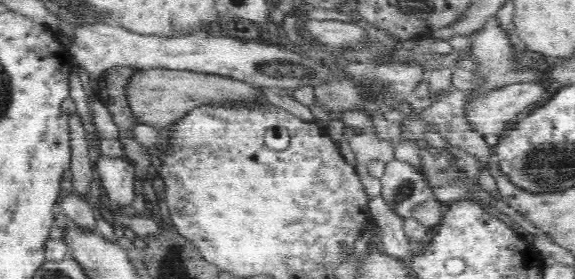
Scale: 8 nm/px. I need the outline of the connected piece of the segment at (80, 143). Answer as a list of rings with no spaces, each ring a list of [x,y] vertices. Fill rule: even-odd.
[[[78,111],[69,115],[69,136],[71,145],[71,166],[73,191],[86,198],[93,182],[94,170],[88,151],[88,139],[84,122]]]

